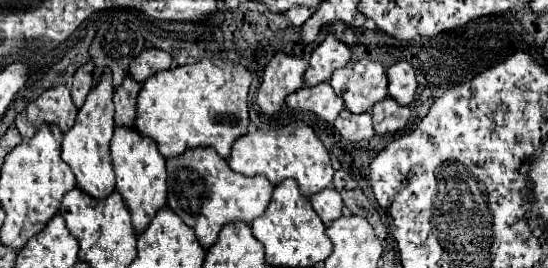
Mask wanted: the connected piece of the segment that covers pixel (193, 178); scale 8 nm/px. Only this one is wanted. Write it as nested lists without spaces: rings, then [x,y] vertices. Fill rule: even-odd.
[[[202,149],[202,151],[186,151],[186,155],[178,155],[174,159],[166,161],[168,167],[168,207],[188,225],[196,231],[198,243],[208,249],[218,239],[218,233],[224,225],[230,223],[252,223],[256,217],[260,217],[270,199],[272,199],[272,183],[266,183],[266,179],[254,177],[244,179],[244,175],[236,175],[230,171],[228,163],[220,159],[220,155],[214,149]]]

